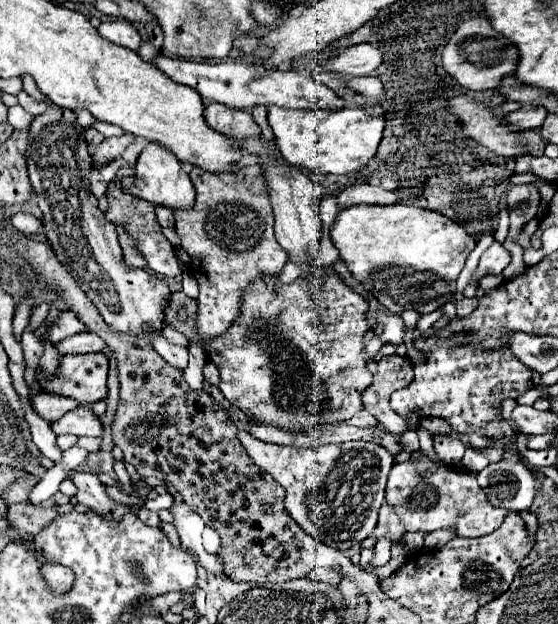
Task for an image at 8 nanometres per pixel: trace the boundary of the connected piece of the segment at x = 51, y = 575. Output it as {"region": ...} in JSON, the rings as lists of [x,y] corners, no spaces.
{"region":[[[43,564],[41,566],[41,574],[45,576],[45,580],[49,582],[51,590],[53,592],[67,592],[73,584],[73,572],[65,566],[49,566],[49,564]]]}

